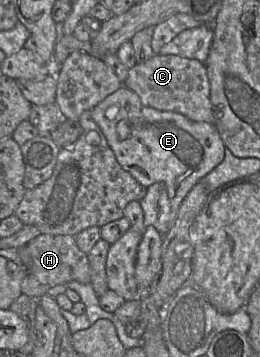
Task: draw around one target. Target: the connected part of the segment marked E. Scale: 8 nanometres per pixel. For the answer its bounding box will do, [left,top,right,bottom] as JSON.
[91,85,226,232]

